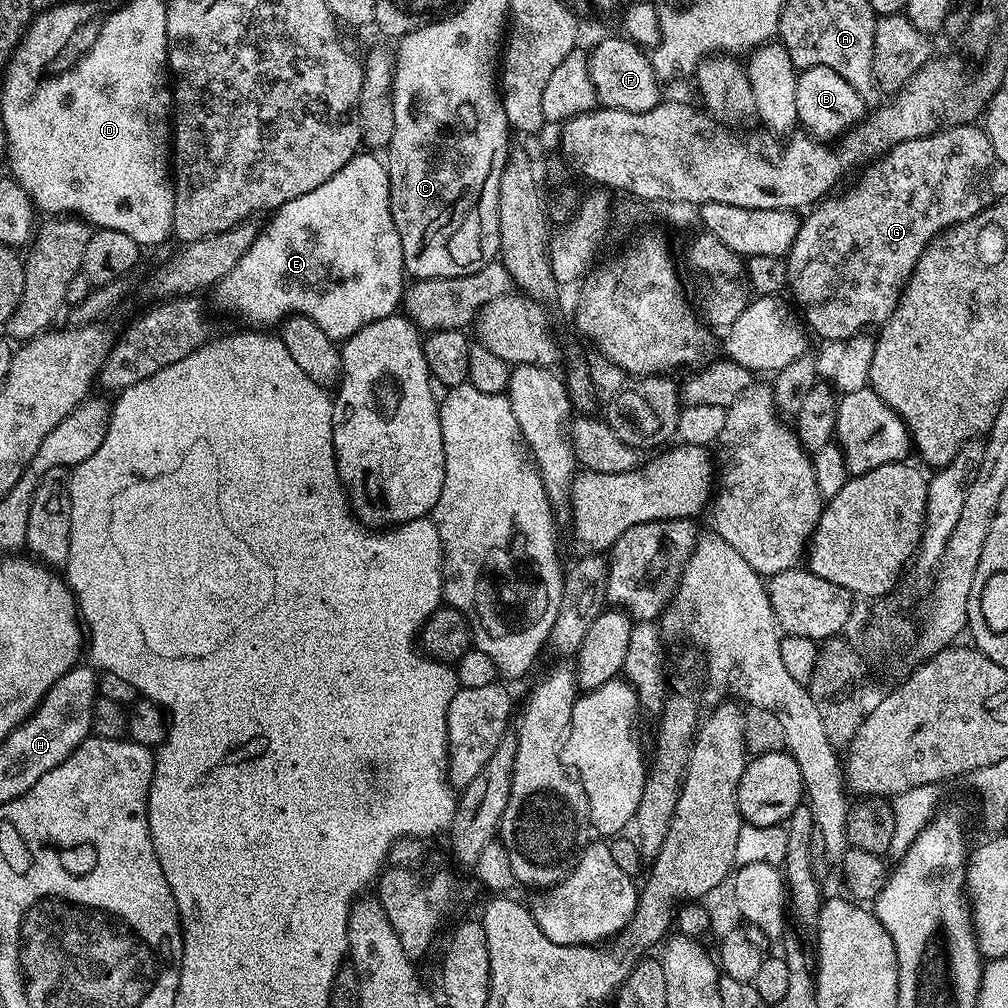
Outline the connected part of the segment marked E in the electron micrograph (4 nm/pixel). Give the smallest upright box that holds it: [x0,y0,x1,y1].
[214,154,406,342]

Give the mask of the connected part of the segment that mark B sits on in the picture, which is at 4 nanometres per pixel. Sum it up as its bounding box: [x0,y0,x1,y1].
[794,66,866,142]

